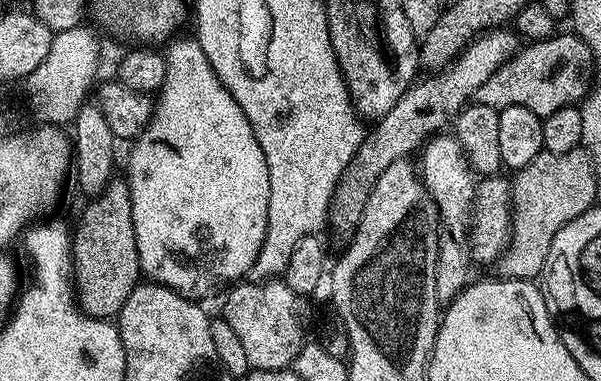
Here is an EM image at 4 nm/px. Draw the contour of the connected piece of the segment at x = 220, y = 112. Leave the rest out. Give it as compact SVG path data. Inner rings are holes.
M176 36L167 43L164 59L166 60L166 80L158 92L152 108L152 118L148 126L134 139L132 151L128 154L128 174L126 181L130 188L132 201L132 219L138 244L141 275L149 282L157 282L160 286L178 292L184 298L204 300L204 297L216 285L227 287L237 280L243 279L248 269L254 264L262 244L266 240L266 224L268 223L268 201L270 200L270 172L266 172L266 156L262 156L262 148L258 148L258 140L250 128L250 120L246 120L246 112L238 108L238 104L230 92L218 80L214 68L210 68L210 60L206 60L206 52L202 52L200 41L194 36L180 38Z

